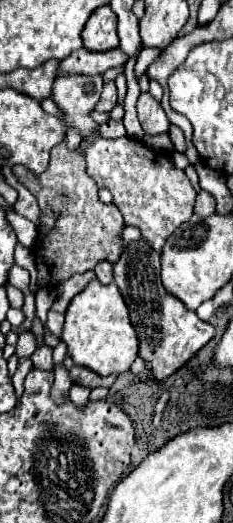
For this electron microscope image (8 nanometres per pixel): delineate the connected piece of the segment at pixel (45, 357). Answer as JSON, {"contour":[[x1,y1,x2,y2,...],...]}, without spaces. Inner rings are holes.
{"contour":[[41,345,41,347,37,347,37,351,31,355,33,367,51,371,51,369,53,369,53,357,51,357,51,355,53,355,53,347,49,347,49,345]]}

